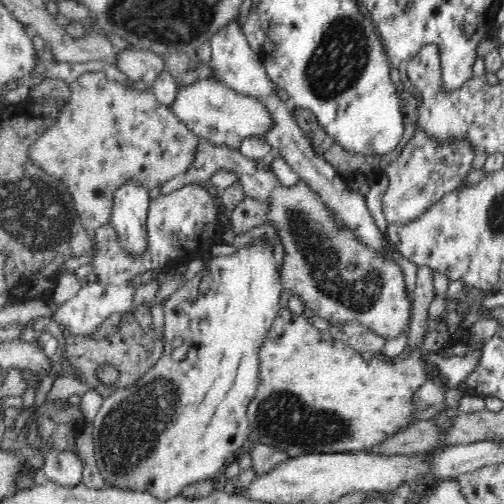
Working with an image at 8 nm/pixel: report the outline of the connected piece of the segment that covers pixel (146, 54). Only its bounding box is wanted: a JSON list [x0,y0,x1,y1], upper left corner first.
[116,47,165,85]

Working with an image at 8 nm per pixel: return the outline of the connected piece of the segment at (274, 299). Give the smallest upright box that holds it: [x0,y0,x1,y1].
[93,236,282,500]

